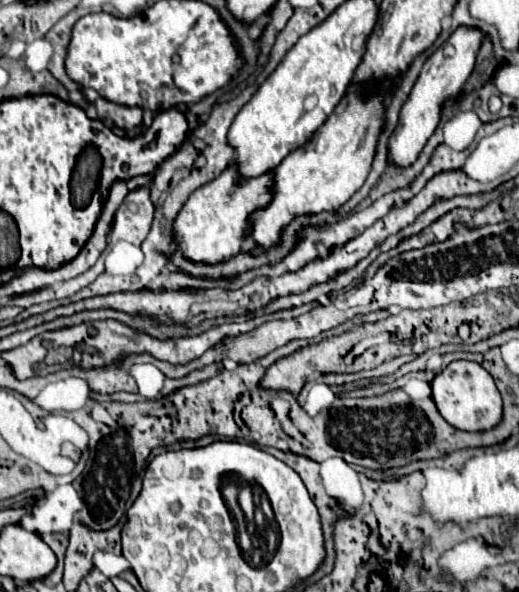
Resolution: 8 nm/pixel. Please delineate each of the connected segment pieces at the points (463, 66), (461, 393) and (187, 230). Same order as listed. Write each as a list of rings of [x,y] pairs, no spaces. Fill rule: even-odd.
[[[461,25],[425,61],[425,65],[421,69],[421,75],[419,75],[407,103],[403,105],[403,109],[399,113],[399,127],[395,129],[395,133],[389,139],[389,161],[393,161],[395,165],[401,165],[401,167],[407,167],[417,159],[417,155],[421,153],[421,149],[425,147],[427,139],[433,135],[433,131],[439,123],[441,105],[445,101],[449,101],[451,97],[459,95],[465,81],[469,79],[469,75],[475,67],[475,59],[477,59],[477,53],[481,49],[483,39],[485,39],[485,35],[483,35],[481,29]]]
[[[451,361],[431,381],[433,401],[443,419],[461,431],[487,431],[501,421],[501,395],[493,377],[475,361]]]
[[[237,163],[227,165],[227,169],[223,169],[219,177],[193,191],[193,195],[181,209],[181,215],[177,215],[177,247],[185,257],[193,261],[217,263],[233,257],[251,235],[251,215],[259,209],[269,207],[273,199],[273,185],[273,171],[249,179],[239,173]]]

